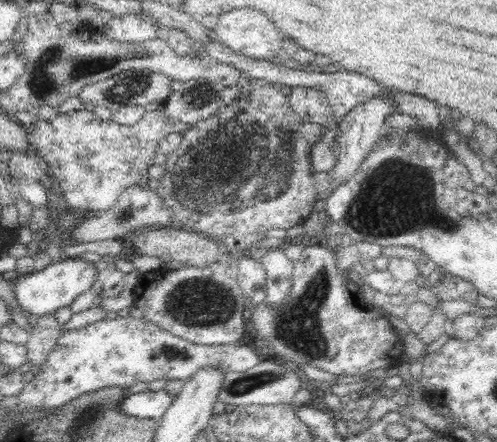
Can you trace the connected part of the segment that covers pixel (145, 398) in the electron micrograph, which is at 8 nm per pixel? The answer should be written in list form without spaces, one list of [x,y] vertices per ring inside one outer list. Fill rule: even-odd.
[[[161,385],[139,393],[125,395],[120,402],[120,411],[135,418],[151,418],[159,421],[175,396],[168,393]]]

